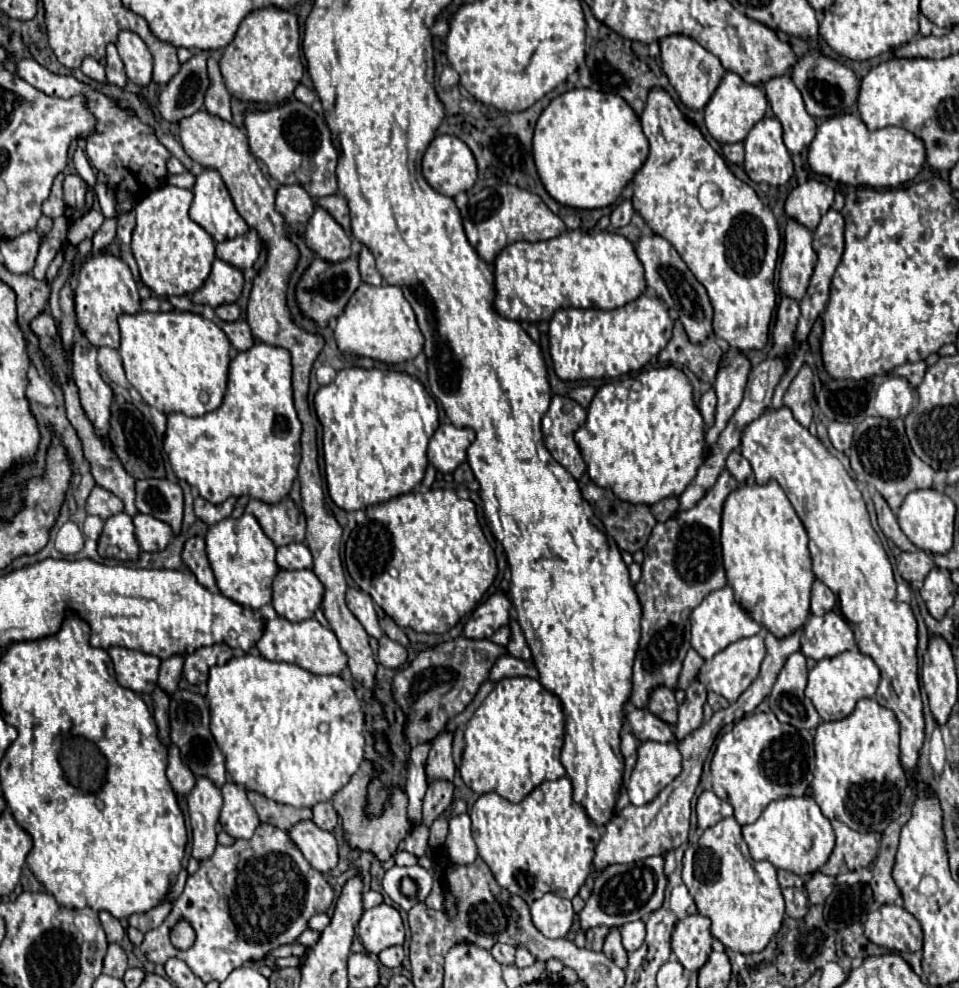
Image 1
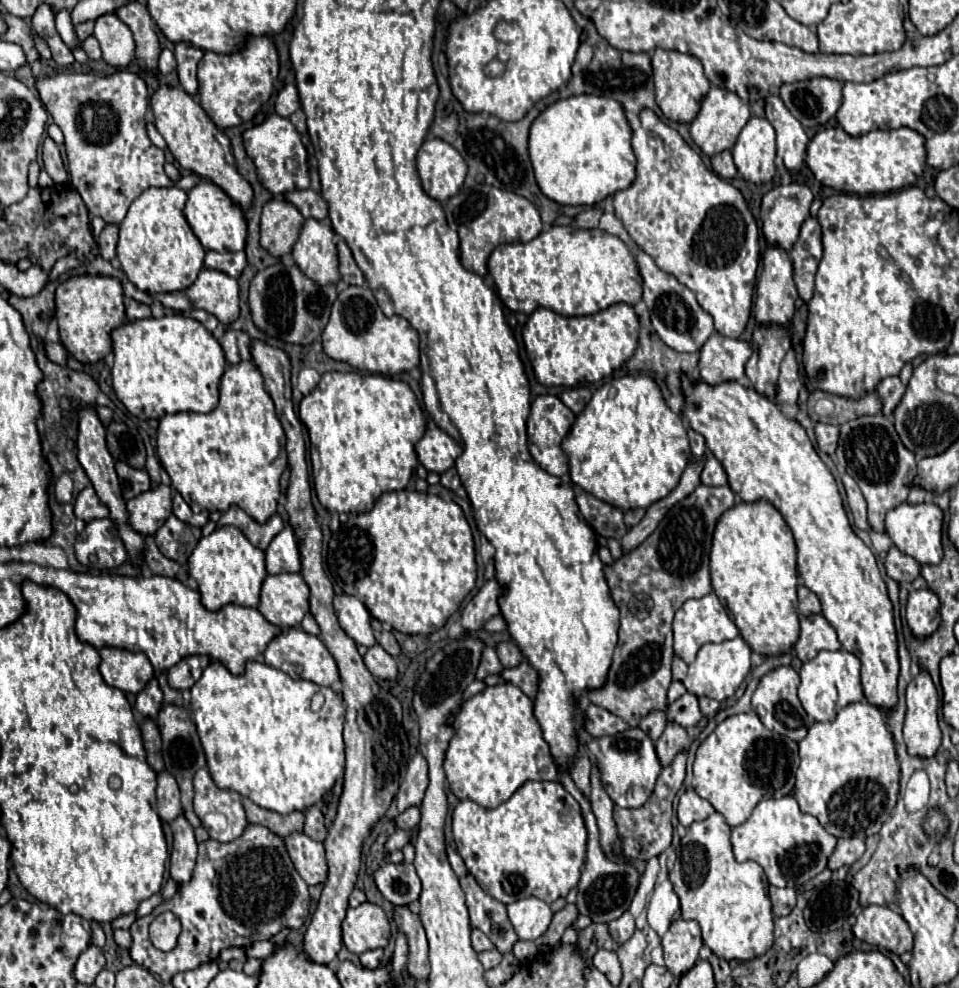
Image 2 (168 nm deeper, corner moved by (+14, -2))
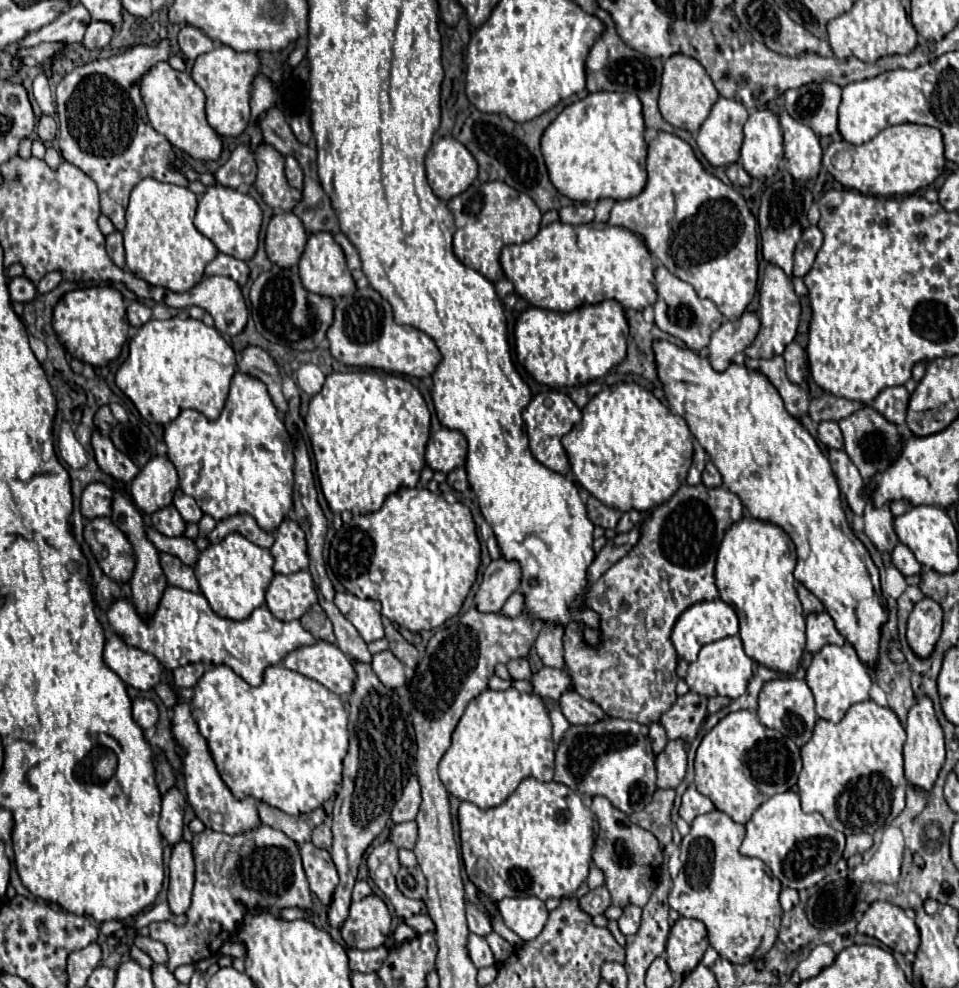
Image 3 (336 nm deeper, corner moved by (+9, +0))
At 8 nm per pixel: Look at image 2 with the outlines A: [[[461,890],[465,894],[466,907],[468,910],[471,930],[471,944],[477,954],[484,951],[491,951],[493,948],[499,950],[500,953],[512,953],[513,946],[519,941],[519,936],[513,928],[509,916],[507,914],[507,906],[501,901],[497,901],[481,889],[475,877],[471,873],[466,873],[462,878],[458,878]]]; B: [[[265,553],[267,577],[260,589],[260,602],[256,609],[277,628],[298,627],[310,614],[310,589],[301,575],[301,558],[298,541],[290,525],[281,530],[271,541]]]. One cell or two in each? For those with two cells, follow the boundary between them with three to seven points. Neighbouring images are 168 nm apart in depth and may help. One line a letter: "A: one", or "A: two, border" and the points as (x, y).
A: two, border (472, 928), (478, 928), (494, 947)
B: two, border (299, 572), (283, 572), (267, 574)

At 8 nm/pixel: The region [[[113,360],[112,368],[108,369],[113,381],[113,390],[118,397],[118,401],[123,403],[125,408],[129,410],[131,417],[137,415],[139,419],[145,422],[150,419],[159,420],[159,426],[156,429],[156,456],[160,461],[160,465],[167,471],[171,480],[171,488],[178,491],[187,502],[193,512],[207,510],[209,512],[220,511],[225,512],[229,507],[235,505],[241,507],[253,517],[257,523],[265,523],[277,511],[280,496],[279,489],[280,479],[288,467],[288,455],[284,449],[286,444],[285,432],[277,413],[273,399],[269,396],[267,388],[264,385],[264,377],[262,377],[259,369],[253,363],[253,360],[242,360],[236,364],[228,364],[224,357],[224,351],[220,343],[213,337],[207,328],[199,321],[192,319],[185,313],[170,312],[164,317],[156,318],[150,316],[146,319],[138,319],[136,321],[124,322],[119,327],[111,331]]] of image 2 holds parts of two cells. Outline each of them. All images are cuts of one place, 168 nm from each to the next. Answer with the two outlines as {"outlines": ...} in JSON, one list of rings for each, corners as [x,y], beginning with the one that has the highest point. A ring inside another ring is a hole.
{"outlines":[[[[170,312],[164,317],[156,318],[155,316],[150,316],[146,319],[138,319],[136,321],[124,322],[119,327],[116,327],[111,331],[111,342],[112,342],[112,353],[115,360],[113,360],[112,368],[108,369],[113,381],[113,390],[118,397],[118,401],[123,403],[125,408],[129,410],[131,417],[137,415],[139,419],[143,419],[145,422],[150,419],[160,420],[165,415],[181,413],[181,412],[194,412],[199,414],[207,414],[215,409],[218,404],[220,395],[220,380],[228,367],[227,360],[224,357],[224,351],[220,343],[213,337],[213,334],[209,332],[207,328],[203,326],[199,321],[192,319],[188,314],[185,313],[173,313]]],[[[253,360],[228,364],[220,380],[217,406],[207,414],[181,412],[165,415],[156,429],[156,456],[167,471],[171,488],[178,491],[193,512],[225,512],[235,505],[241,507],[257,523],[265,523],[277,511],[280,496],[280,479],[288,467],[288,455],[284,449],[285,432],[273,399],[269,396],[259,369]]]]}

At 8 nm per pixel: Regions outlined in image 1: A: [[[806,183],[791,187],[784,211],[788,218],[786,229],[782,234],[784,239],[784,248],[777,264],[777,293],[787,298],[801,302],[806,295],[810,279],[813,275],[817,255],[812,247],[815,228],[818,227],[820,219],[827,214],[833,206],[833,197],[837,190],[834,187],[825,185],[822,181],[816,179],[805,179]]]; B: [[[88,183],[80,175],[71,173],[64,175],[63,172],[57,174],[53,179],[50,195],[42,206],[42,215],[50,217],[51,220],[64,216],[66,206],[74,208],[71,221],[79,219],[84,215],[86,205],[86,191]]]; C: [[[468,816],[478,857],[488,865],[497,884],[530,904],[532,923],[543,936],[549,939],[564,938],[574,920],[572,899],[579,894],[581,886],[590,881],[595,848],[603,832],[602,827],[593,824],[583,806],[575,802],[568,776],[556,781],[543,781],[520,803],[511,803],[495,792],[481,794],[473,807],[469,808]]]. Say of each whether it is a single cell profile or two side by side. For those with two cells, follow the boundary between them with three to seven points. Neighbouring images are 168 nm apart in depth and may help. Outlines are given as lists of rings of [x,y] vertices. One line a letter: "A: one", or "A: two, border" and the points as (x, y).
A: two, border (788, 219), (796, 220), (813, 232)
B: two, border (64, 175), (61, 188), (66, 205)
C: two, border (571, 900), (554, 892), (546, 892), (529, 903)

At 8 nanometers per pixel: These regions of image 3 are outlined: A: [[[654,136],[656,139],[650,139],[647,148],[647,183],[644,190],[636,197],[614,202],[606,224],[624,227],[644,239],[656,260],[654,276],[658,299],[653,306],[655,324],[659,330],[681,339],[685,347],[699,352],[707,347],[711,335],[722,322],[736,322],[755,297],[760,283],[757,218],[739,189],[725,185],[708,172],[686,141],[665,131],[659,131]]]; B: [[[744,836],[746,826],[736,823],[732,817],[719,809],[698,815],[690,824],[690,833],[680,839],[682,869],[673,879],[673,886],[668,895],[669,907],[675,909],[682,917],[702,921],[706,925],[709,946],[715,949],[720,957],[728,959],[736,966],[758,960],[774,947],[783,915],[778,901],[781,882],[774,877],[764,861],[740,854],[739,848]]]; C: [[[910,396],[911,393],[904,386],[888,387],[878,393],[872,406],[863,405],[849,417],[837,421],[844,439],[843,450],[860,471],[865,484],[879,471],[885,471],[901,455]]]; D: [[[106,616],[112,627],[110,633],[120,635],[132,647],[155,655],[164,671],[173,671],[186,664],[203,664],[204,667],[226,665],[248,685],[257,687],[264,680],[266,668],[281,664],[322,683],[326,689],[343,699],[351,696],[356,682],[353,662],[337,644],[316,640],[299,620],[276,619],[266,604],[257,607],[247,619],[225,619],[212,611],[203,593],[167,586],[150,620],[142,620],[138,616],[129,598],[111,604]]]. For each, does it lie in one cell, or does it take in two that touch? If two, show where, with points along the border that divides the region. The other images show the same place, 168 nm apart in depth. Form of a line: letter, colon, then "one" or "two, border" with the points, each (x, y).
A: two, border (656, 262), (659, 261), (673, 274), (685, 280), (700, 297), (711, 300), (725, 319)
B: one
C: two, border (870, 406), (887, 419), (903, 431)
D: two, border (317, 641), (313, 644), (306, 644), (295, 648), (281, 663)

